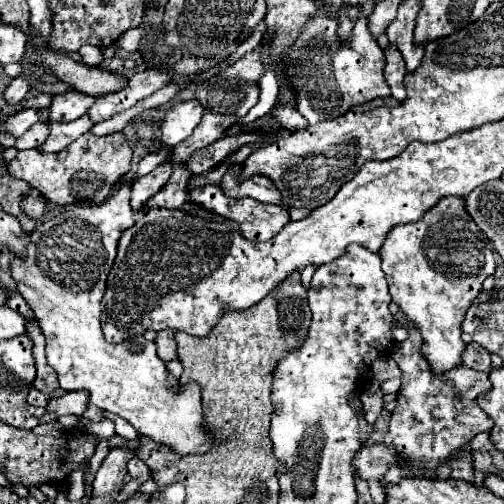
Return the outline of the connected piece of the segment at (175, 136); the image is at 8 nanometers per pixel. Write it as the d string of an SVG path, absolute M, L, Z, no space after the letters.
M196 99L176 103L174 107L170 107L160 121L162 143L168 147L174 147L174 145L182 143L184 139L188 139L192 135L194 127L200 123L202 115L204 115L204 109L200 107L200 103Z

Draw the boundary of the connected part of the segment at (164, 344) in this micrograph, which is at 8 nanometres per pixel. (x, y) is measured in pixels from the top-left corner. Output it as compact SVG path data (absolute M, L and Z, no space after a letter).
M164 329L162 333L156 335L156 345L158 345L158 357L168 363L176 359L176 341L174 341L174 331Z

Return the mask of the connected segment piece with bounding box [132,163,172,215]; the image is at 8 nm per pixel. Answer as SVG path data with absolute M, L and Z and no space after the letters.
M166 163L166 165L160 165L156 167L152 173L144 175L144 177L138 177L132 185L132 209L134 213L142 213L142 205L152 197L156 195L158 189L164 187L164 183L170 179L172 175L172 165Z

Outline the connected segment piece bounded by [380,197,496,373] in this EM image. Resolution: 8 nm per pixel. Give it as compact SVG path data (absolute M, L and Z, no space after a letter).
M444 197L440 199L432 211L424 213L424 217L416 223L400 223L388 231L388 237L380 249L382 257L382 269L390 285L392 301L400 305L400 311L420 329L424 337L422 353L432 365L436 373L450 371L462 363L462 351L466 343L462 341L462 329L460 323L464 321L464 315L472 301L482 291L482 283L488 275L496 269L494 249L492 241L480 233L480 229L474 225L472 217L466 211L464 197Z

